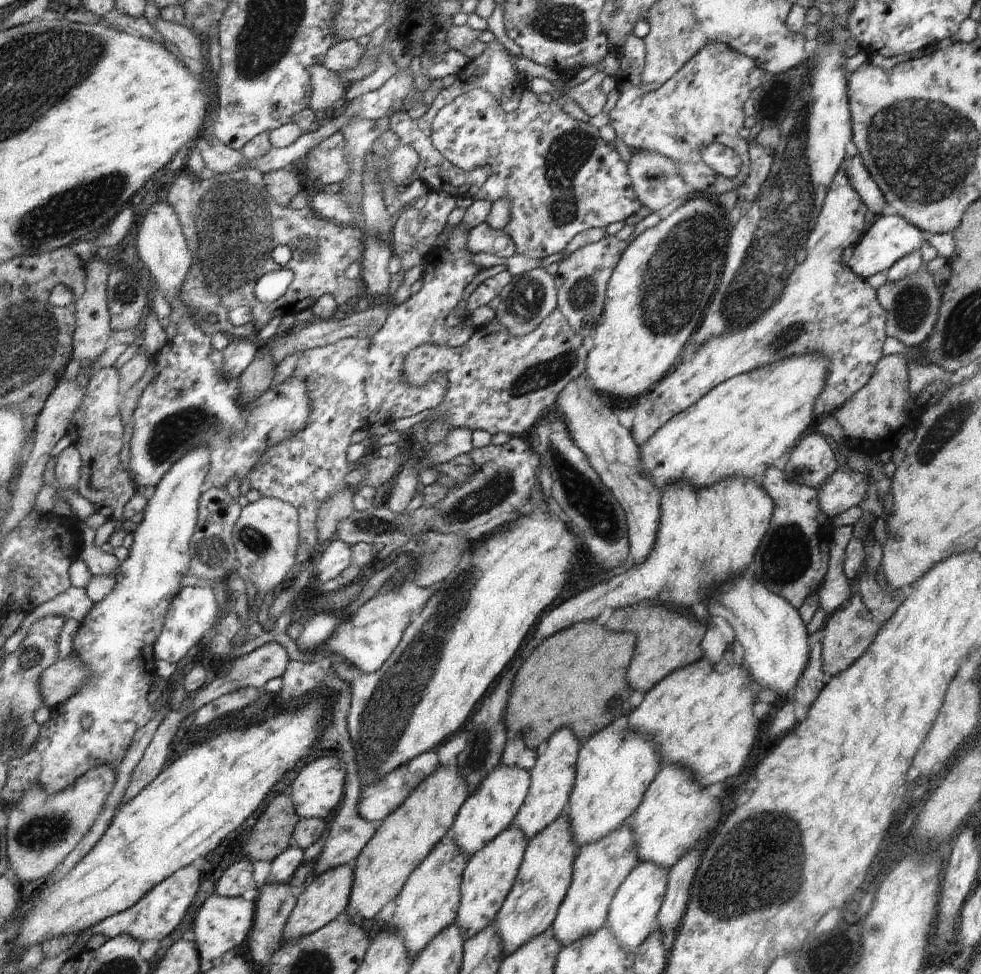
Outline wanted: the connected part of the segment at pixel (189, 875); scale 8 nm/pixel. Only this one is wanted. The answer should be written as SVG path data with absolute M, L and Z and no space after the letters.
M191 865L181 868L181 871L175 872L173 876L163 880L161 884L153 888L153 891L150 891L148 895L143 896L143 899L139 900L139 903L132 908L118 912L110 918L96 923L89 930L89 936L101 934L105 938L111 939L121 934L129 934L138 940L139 944L149 940L160 942L167 938L171 932L175 932L175 928L183 922L187 910L191 908L191 904L197 896L197 886L201 888L201 872L198 872L197 868Z

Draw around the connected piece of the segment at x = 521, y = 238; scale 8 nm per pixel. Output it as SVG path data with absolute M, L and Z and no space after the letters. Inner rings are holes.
M477 88L445 106L432 125L431 139L435 148L453 165L467 171L485 166L494 169L491 178L472 200L511 200L514 214L504 230L514 238L519 255L543 259L561 254L581 233L625 221L643 206L633 187L628 164L623 162L612 143L601 138L596 125L581 122L563 110L565 102L569 101L571 98L565 94L549 104L543 104L535 92L525 90L520 108L515 113L507 113L495 94Z

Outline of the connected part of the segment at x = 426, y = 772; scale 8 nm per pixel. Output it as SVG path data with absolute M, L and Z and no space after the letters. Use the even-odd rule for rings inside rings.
M437 751L427 752L417 756L415 760L411 760L409 764L397 768L396 771L389 772L377 784L362 788L360 802L358 803L359 815L368 822L385 821L389 816L393 815L393 812L397 812L397 808L403 806L405 800L408 800L409 796L423 784L424 780L427 780L433 772L437 772L437 768L441 768Z

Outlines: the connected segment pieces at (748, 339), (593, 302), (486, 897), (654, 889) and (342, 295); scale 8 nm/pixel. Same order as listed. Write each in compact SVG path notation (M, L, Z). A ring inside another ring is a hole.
M837 168L829 182L822 210L805 241L805 258L793 266L781 296L777 294L771 308L759 314L759 318L745 328L705 340L693 352L691 360L681 360L659 384L634 403L635 417L630 432L637 445L643 446L669 420L693 407L701 396L708 395L725 380L768 367L791 356L818 354L823 355L827 363L825 384L813 402L814 417L840 408L865 386L882 358L887 312L877 302L874 290L866 280L841 264L841 255L847 246L853 248L866 232L863 222L866 210L846 173Z
M651 213L636 224L628 239L618 240L615 236L607 236L605 240L589 244L559 262L555 275L556 286L559 290L558 308L565 314L569 324L579 336L590 340L595 335L601 316L603 316L603 310L605 310L606 292L615 268L619 265L627 248L647 230L655 228L659 222L661 222L660 214Z
M513 824L487 848L471 858L462 880L462 898L456 922L465 940L473 939L473 936L480 935L494 924L505 900L513 891L517 876L520 875L529 842L530 840L525 840L525 834Z
M643 861L620 886L610 908L608 926L617 937L626 953L637 952L638 948L657 930L657 919L668 891L669 870L658 864Z
M239 168L227 174L216 174L207 180L195 179L183 172L168 189L167 201L180 217L193 256L181 300L189 305L193 316L197 317L197 324L209 336L224 333L229 339L245 338L261 344L261 332L275 318L311 308L323 294L331 294L341 308L347 307L356 298L366 296L365 283L345 276L353 262L362 262L364 258L363 228L331 222L319 216L311 206L301 210L280 206L269 194L264 173L255 168ZM301 238L319 242L319 250L313 259L297 250L296 245ZM278 245L287 245L292 250L292 257L284 266L277 264L271 256ZM283 268L295 272L287 294L273 303L261 302L255 295L257 282L263 276ZM240 306L251 309L252 320L235 326L229 320L229 312ZM211 313L218 317L214 324L205 321L207 314Z

